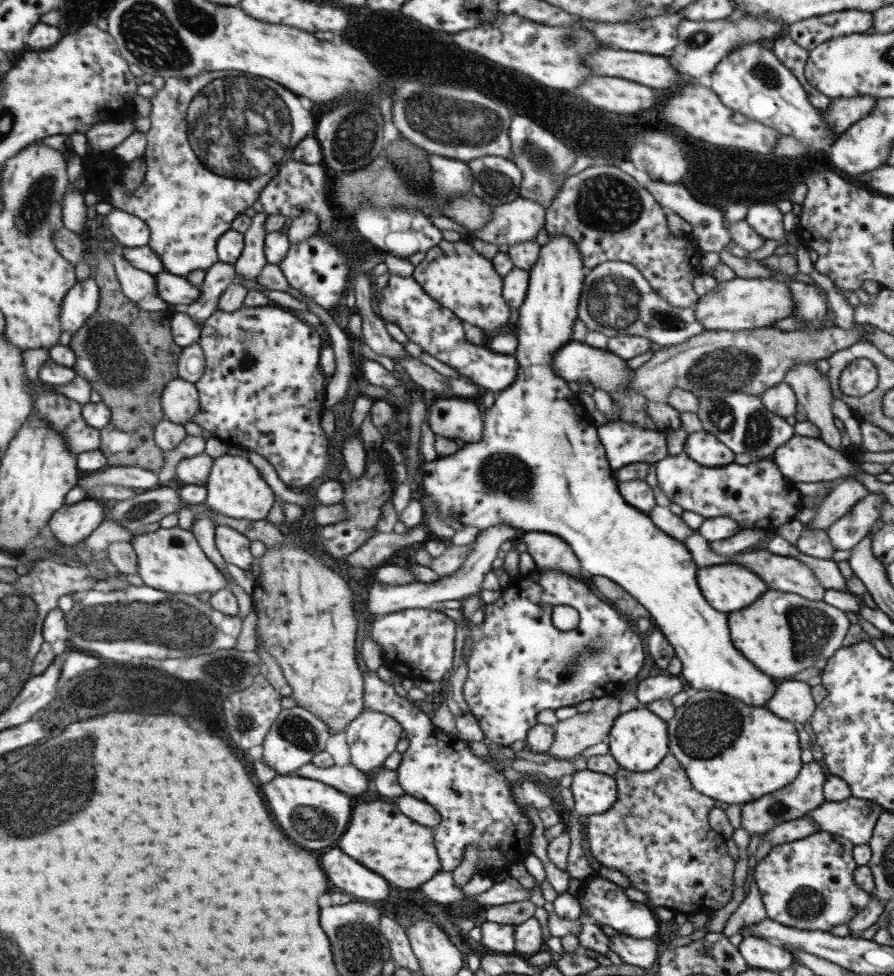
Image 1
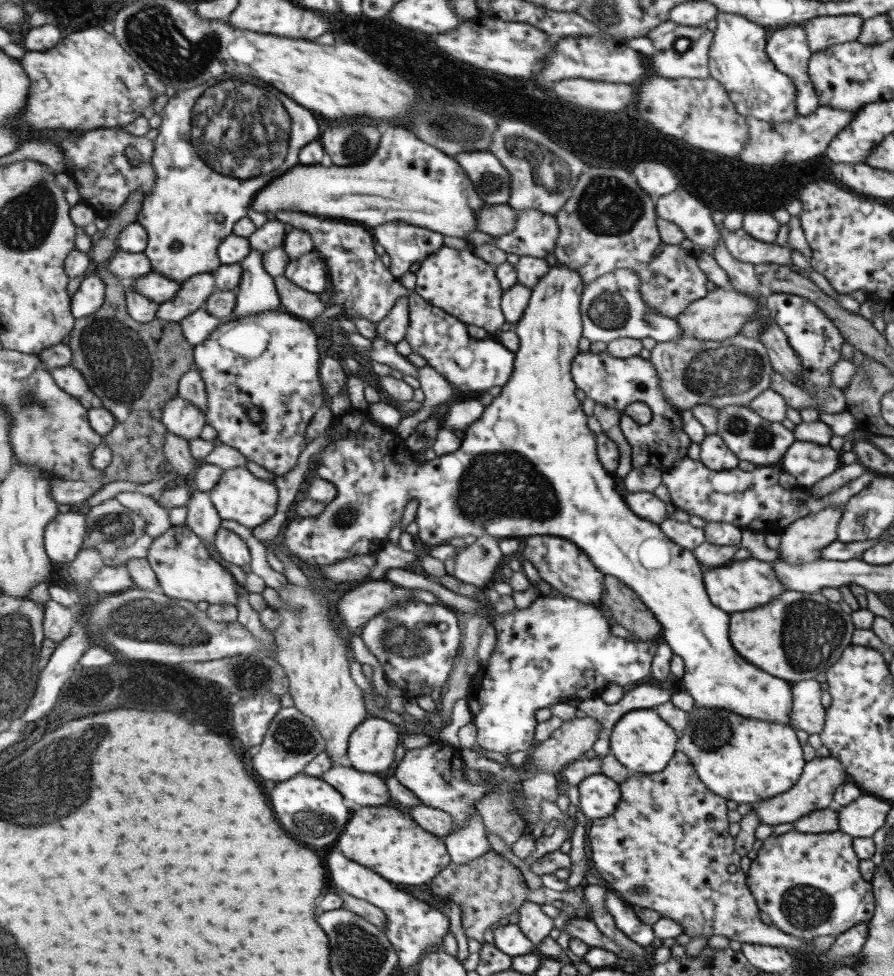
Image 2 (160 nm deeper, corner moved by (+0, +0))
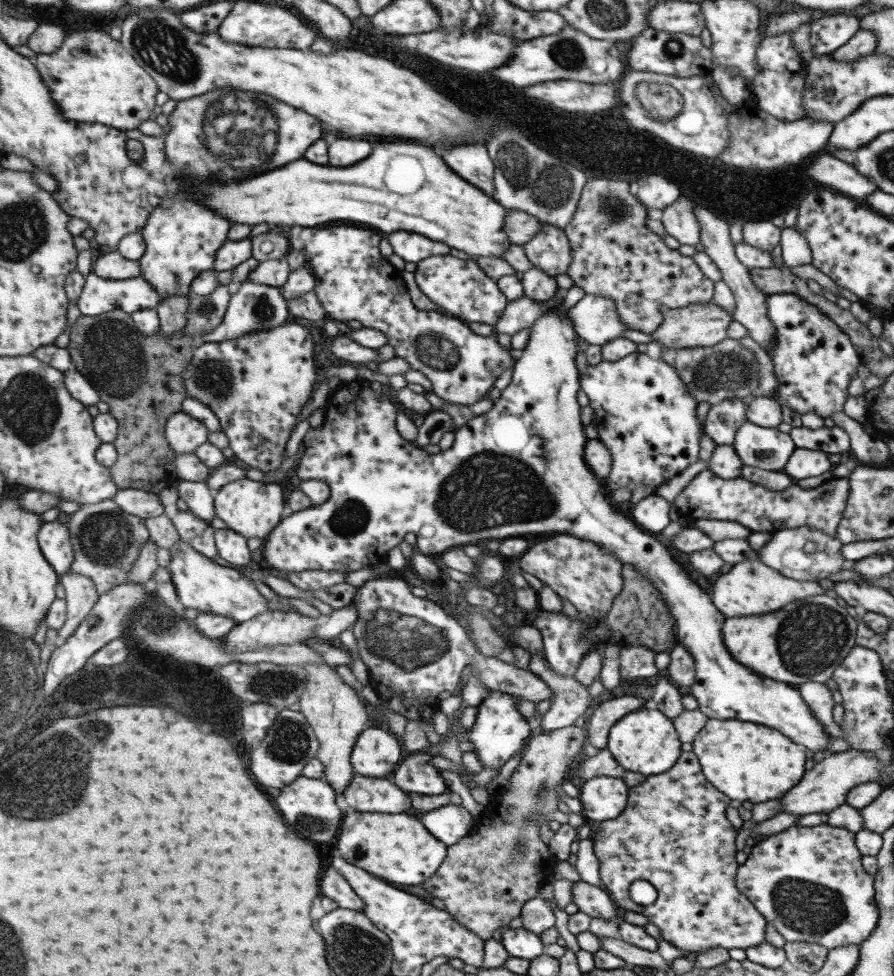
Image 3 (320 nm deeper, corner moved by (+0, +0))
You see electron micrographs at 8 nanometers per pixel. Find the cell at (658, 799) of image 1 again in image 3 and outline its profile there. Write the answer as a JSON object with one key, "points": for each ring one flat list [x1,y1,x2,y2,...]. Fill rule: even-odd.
{"points":[[684,748,680,751,680,755,677,757,675,764,661,774,646,776,646,779,635,786,628,787,627,801,625,802,624,810,620,812,620,816,616,816,611,820,604,820,598,822,597,832,592,837,592,849,594,855,598,860,598,875,601,879,603,889,612,898,614,904,625,908,625,910,631,910,631,912,637,912,637,914,643,914,647,917,647,922,654,924,659,929,660,938,673,944,675,948,682,950,687,950,690,955,703,952,709,948,741,948,745,950,746,948,755,946,756,944,761,944,764,941,763,935,765,934,765,924,766,920,761,916,755,907,751,904,751,901,747,900,746,896,743,896,735,886,734,876,736,875,736,870,738,867,735,861,735,836,737,830,727,821,725,817,725,810,728,807,730,799,727,796,723,796,716,788,713,788,712,784,707,782,707,779,703,776,700,769,700,764,698,763,695,753,691,749],[635,880,646,880,655,888,657,896,653,901,653,904,648,904,647,906,639,906,635,904,629,898,629,886]]}

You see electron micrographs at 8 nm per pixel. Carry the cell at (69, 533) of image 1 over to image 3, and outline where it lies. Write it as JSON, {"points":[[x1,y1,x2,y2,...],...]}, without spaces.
{"points":[[47,522,39,532,43,555,60,575,74,566,75,550,71,538,69,522]]}

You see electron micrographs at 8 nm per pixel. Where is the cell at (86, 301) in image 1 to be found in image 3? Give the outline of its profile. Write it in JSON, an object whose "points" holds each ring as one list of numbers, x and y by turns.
{"points":[[93,272,86,277,77,305,81,314,87,316,99,316,117,308,132,315,138,310,155,309,161,302,161,293,146,277,109,280]]}

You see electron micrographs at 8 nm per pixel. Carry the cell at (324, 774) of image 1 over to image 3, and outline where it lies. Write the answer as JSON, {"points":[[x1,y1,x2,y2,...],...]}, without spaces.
{"points":[[357,776,349,784,347,802,357,808,359,812,383,812,383,814,401,814,411,810,411,798,407,792,397,788,389,780,379,778,365,778]]}

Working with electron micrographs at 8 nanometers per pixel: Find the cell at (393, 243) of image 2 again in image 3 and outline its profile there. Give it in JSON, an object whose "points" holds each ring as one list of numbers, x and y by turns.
{"points":[[393,232,389,236,389,242,395,248,395,254,405,258,407,262,421,262,427,256,433,254,447,254,449,248,439,242,431,242,421,234,411,234,411,232]]}

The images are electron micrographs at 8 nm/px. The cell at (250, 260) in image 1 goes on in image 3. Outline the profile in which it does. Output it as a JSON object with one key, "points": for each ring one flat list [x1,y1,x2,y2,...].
{"points":[[245,281,237,287,238,291,232,294,230,307,226,312,224,321,215,331,203,336,204,342,223,342,233,340,262,331,271,331,279,326,283,327,289,320,290,311,288,300,283,296,281,288,269,284,257,284,254,281]]}

